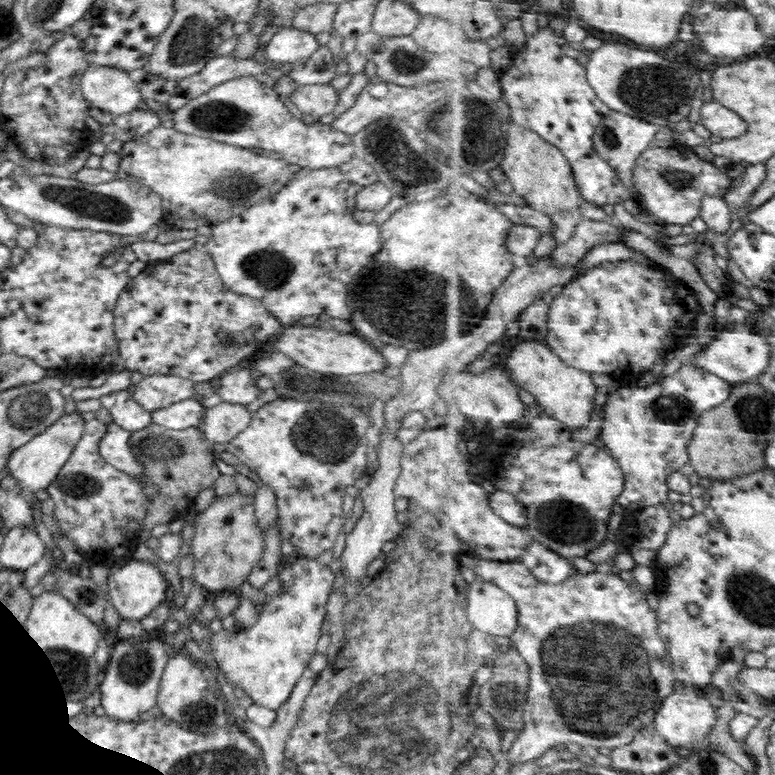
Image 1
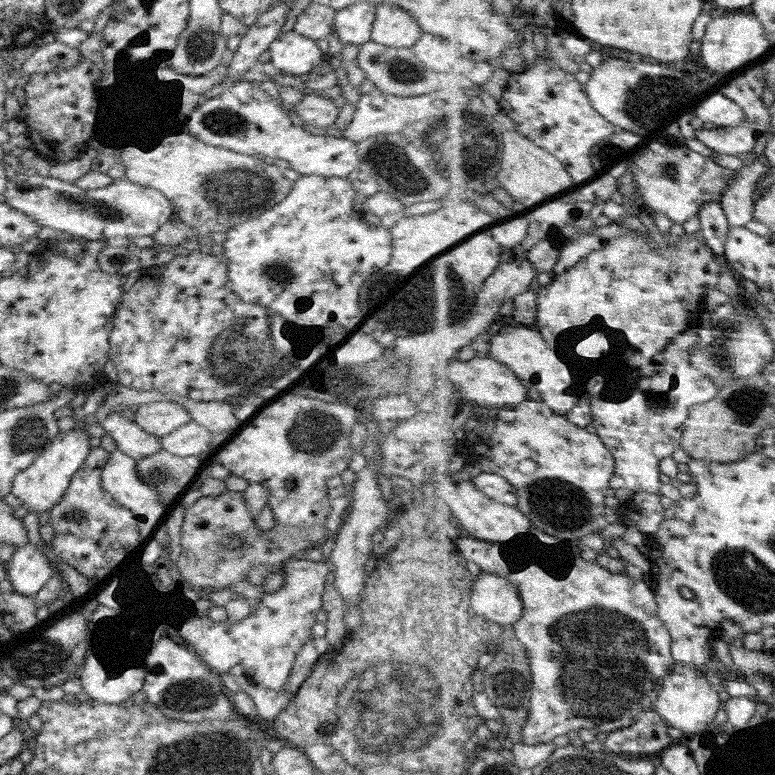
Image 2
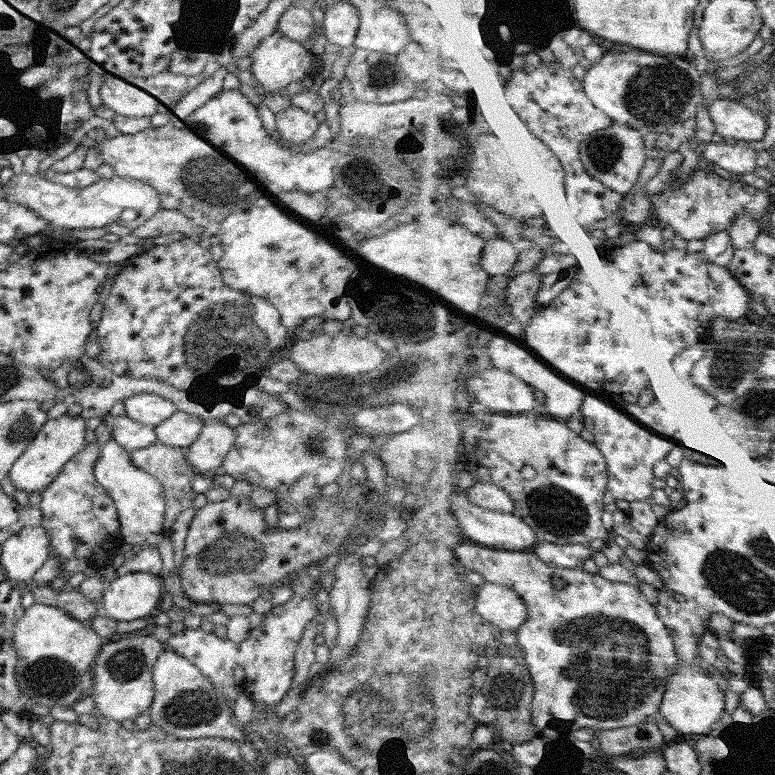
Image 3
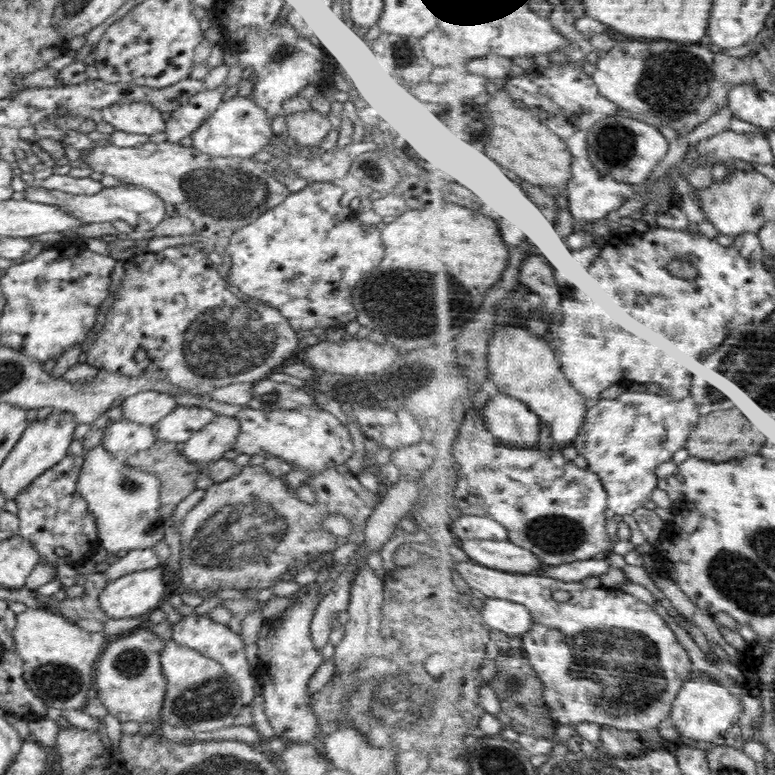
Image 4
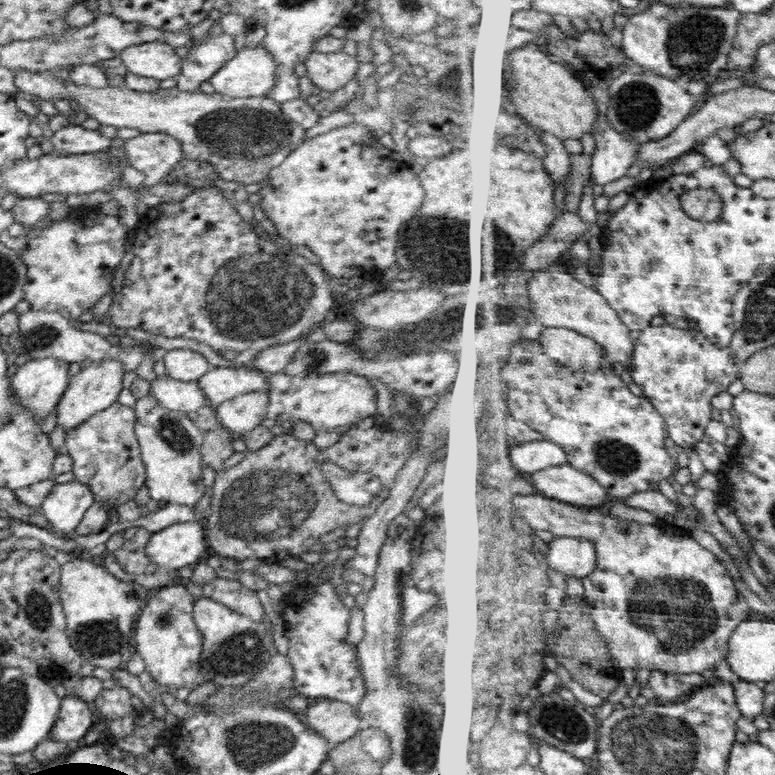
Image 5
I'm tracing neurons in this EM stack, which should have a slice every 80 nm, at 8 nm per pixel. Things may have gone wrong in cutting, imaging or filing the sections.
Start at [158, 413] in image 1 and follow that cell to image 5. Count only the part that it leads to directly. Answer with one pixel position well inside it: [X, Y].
[218, 384]

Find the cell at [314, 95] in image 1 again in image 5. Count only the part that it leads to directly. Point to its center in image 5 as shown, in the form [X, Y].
[328, 70]

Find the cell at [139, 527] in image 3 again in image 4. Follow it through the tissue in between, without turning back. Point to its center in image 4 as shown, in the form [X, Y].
[125, 502]

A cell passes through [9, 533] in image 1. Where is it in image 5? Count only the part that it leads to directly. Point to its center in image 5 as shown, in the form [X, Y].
[65, 508]

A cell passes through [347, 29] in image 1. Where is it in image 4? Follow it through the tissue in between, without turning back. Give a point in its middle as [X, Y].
[366, 0]

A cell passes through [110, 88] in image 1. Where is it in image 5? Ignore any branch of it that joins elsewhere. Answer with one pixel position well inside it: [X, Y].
[156, 61]

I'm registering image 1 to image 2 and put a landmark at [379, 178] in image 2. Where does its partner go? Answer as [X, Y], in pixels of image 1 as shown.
[377, 168]

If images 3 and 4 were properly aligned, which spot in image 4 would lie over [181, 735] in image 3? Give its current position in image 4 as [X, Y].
[189, 729]

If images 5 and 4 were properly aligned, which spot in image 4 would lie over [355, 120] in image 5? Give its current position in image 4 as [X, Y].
[327, 183]

